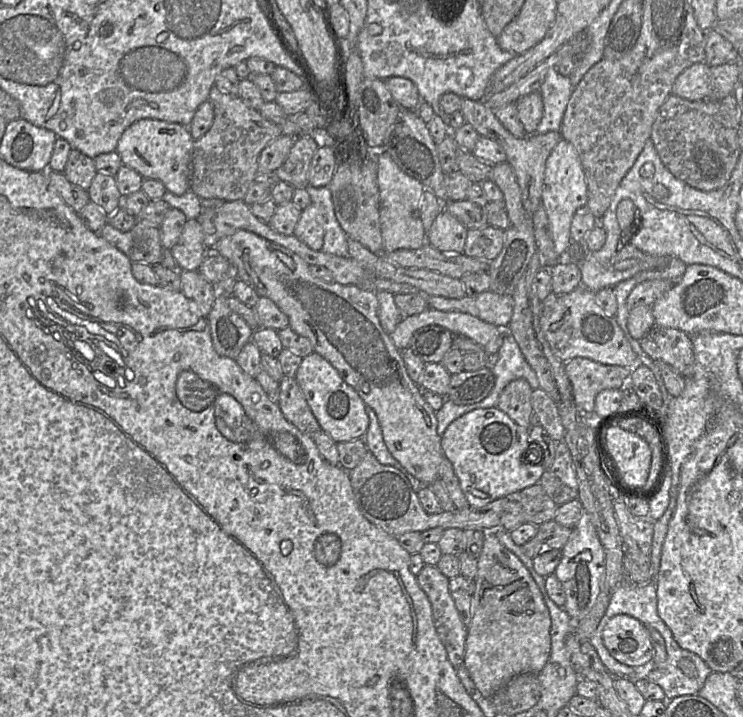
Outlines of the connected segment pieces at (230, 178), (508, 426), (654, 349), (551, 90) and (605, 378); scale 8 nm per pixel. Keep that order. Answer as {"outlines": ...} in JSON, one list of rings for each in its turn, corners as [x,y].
{"outlines":[[[[215,85],[212,87],[209,95],[209,99],[213,105],[214,109],[214,121],[211,128],[199,139],[195,140],[192,153],[192,161],[190,164],[190,189],[194,192],[200,199],[222,199],[225,202],[243,200],[250,188],[250,186],[255,183],[254,179],[258,172],[258,161],[262,150],[274,139],[281,136],[282,129],[281,125],[277,125],[267,119],[265,119],[259,111],[247,106],[239,96],[231,95],[227,92],[222,91]]],[[[497,407],[477,408],[461,415],[448,425],[441,436],[440,444],[444,456],[452,464],[460,487],[471,508],[482,508],[502,497],[513,498],[513,495],[519,491],[537,484],[545,471],[541,463],[532,464],[539,462],[540,455],[536,452],[536,447],[529,443],[529,428],[517,425]]],[[[654,326],[638,341],[653,361],[669,364],[683,378],[692,375],[694,352],[690,335],[679,329]]],[[[550,68],[539,92],[542,95],[544,112],[533,134],[560,131],[562,118],[573,92],[570,77],[562,76],[555,68]]],[[[576,357],[564,362],[565,373],[572,387],[572,395],[578,410],[583,414],[593,415],[595,410],[595,397],[602,390],[618,389],[624,387],[625,379],[631,375],[632,368],[605,365],[588,358]]]]}

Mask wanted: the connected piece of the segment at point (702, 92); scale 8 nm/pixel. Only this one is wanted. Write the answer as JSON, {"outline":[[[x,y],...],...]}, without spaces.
{"outline":[[[698,62],[686,68],[674,81],[672,94],[689,101],[712,98],[710,66]]]}

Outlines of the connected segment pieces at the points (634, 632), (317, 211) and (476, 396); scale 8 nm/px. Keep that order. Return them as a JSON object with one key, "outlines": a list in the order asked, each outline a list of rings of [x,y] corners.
{"outlines":[[[[626,614],[612,617],[605,625],[602,640],[610,655],[631,667],[650,665],[653,646],[648,629]]],[[[311,203],[301,212],[294,235],[314,251],[323,247],[326,213],[320,204]]],[[[490,367],[452,374],[447,399],[456,404],[473,404],[483,400],[492,390],[495,377]]]]}

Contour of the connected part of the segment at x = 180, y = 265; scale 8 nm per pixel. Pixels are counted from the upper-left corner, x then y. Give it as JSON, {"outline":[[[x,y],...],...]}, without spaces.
{"outline":[[[189,219],[171,254],[178,271],[197,271],[207,247],[204,244],[203,228],[197,219]]]}

